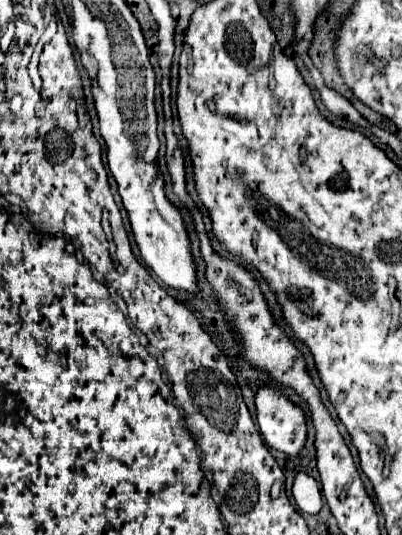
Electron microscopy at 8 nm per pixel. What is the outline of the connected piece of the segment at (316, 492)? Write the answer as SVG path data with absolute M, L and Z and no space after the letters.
M296 475L292 495L302 513L316 515L322 509L322 495L318 483L310 475Z

